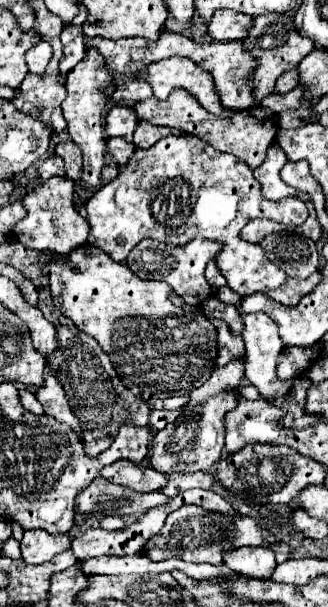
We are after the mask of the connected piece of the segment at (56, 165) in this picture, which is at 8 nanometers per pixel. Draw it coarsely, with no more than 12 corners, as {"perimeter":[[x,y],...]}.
{"perimeter":[[50,154],[38,168],[40,180],[66,176],[60,156]]}

